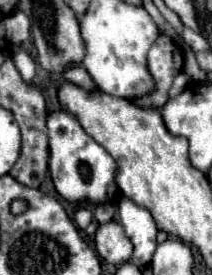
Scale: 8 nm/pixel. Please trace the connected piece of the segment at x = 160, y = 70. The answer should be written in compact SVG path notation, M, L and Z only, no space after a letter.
M161 33L157 37L153 47L149 49L147 67L155 79L157 89L151 95L135 99L135 103L143 105L143 107L157 107L159 109L169 101L169 89L171 89L173 77L183 69L183 53L169 35Z

